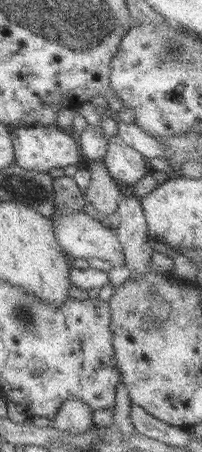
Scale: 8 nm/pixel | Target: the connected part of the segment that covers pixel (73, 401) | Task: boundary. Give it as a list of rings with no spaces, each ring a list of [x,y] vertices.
[[[78,397],[69,398],[59,407],[58,414],[52,419],[51,426],[73,435],[84,432],[94,425],[94,419],[92,418],[94,411],[82,399]]]

